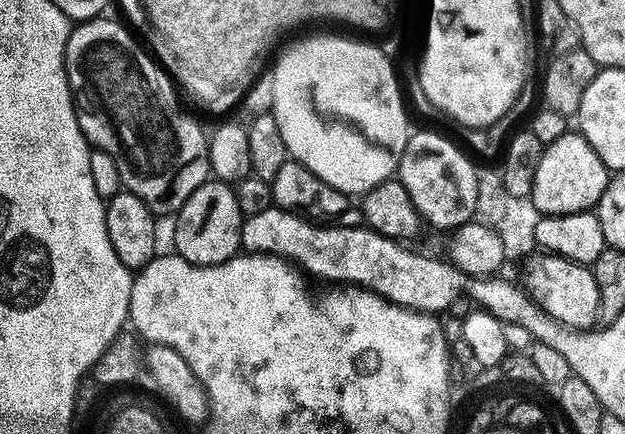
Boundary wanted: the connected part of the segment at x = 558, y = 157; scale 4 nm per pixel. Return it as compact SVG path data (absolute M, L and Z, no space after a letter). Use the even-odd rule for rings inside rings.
M566 132L544 145L537 176L533 176L530 200L540 215L581 214L598 207L609 181L609 171L601 156L578 132Z

